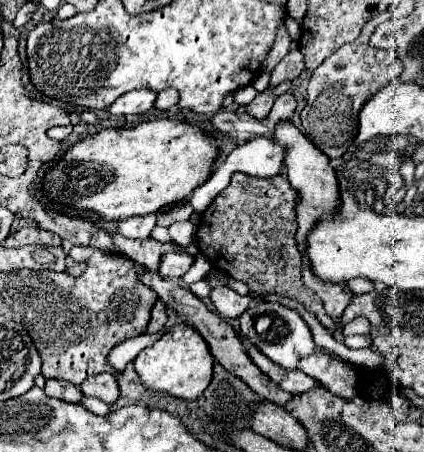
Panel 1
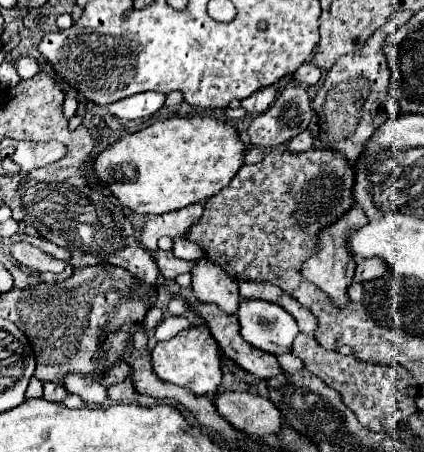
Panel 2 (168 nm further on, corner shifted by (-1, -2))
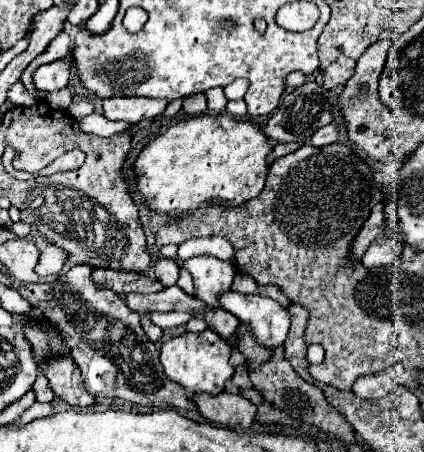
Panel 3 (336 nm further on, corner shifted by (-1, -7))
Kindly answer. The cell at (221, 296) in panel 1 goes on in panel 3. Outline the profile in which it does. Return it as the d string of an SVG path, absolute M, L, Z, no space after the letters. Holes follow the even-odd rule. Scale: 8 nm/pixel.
M196 256L182 264L194 278L194 296L200 298L208 308L218 308L222 292L230 292L236 270L230 262L214 256Z

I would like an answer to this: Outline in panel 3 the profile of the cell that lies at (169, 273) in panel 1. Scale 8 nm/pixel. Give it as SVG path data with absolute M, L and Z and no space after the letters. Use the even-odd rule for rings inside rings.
M158 260L156 266L154 266L154 274L156 278L164 284L164 286L174 286L178 276L180 276L180 266L174 262L174 260Z

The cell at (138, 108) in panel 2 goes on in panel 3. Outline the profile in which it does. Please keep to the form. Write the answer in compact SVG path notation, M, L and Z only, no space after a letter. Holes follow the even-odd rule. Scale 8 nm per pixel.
M108 98L104 100L104 114L108 120L124 120L138 124L160 116L166 110L166 100L156 98Z

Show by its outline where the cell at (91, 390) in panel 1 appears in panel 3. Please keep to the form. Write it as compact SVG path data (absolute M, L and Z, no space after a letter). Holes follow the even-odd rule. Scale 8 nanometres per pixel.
M52 358L48 364L42 366L42 370L58 398L72 406L94 406L94 398L86 392L80 378L80 368L74 364L74 360Z

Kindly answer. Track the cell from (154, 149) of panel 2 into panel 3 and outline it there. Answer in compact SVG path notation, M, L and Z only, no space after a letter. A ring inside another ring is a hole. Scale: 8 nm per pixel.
M228 114L194 116L170 126L164 134L156 136L140 150L134 162L136 188L142 202L150 210L164 212L164 214L192 212L210 202L216 202L216 204L232 202L232 206L240 206L242 202L256 198L264 188L264 178L268 172L266 156L270 154L270 150L272 146L268 144L268 138L252 122L236 120L236 118L230 118Z

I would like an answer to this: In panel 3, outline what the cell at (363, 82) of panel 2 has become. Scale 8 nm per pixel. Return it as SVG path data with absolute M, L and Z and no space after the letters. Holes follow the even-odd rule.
M382 40L366 48L366 52L358 58L356 70L350 76L350 80L344 84L340 96L338 96L338 108L340 116L346 122L348 130L348 142L362 154L366 154L370 160L382 160L390 154L390 148L394 148L394 114L382 104L378 96L378 78L382 72L382 66L386 62L390 48L390 40Z

